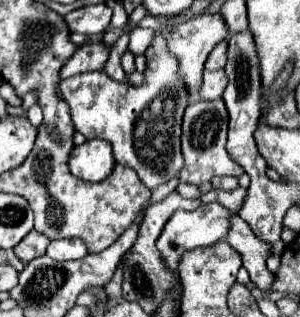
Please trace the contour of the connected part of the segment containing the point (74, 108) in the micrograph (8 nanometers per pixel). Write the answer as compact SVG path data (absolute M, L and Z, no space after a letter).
M155 34L153 46L145 54L145 84L131 86L111 80L103 70L87 72L61 80L61 96L71 108L75 130L87 140L101 138L111 142L119 164L135 168L147 188L155 188L177 176L183 166L181 156L181 118L189 104L189 94L177 78L177 60L167 52L163 34Z

